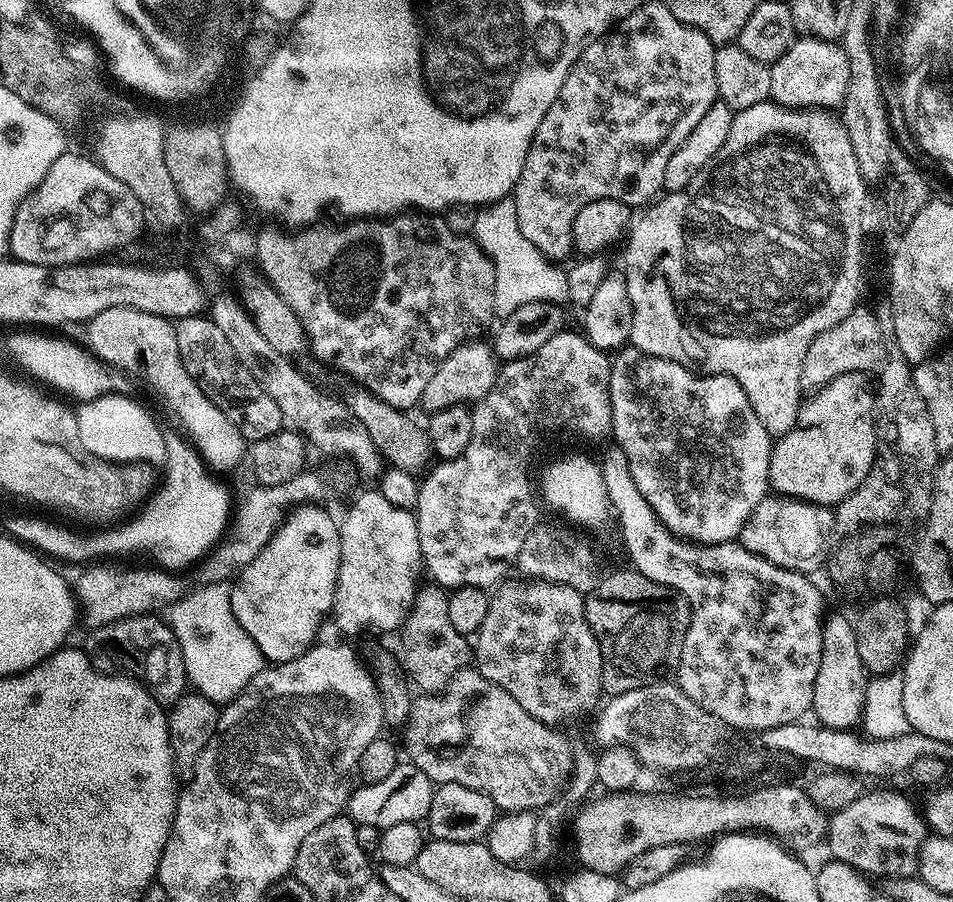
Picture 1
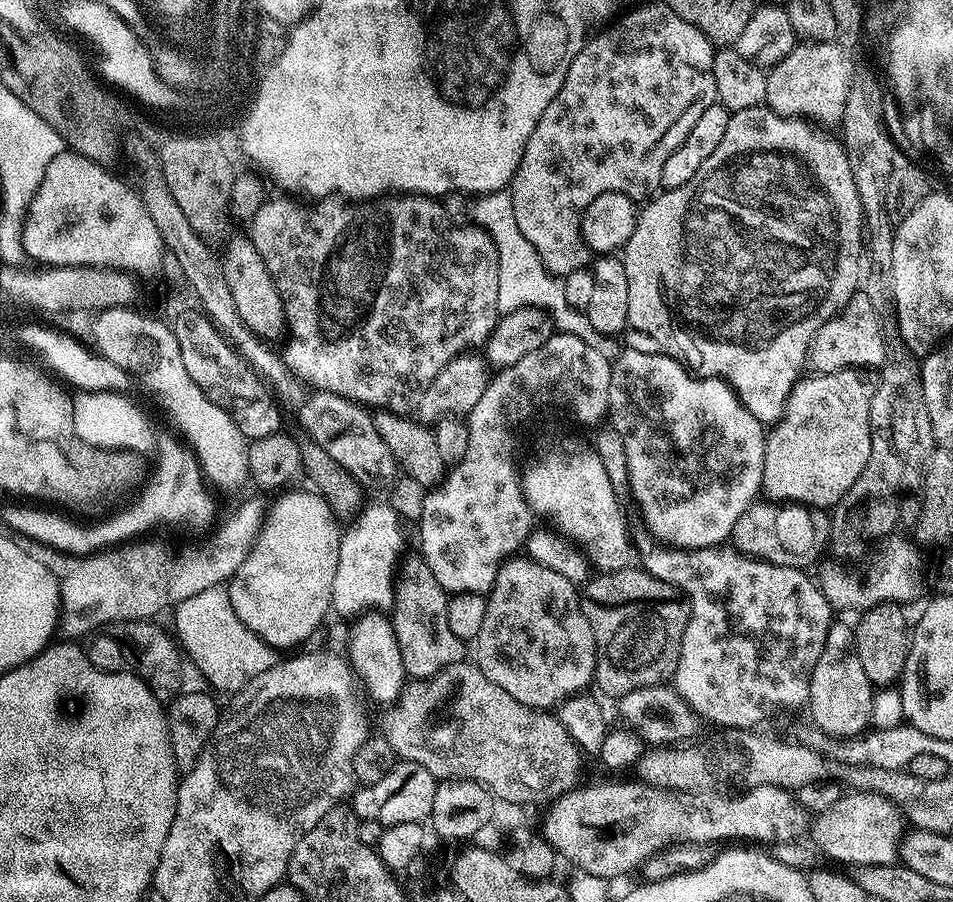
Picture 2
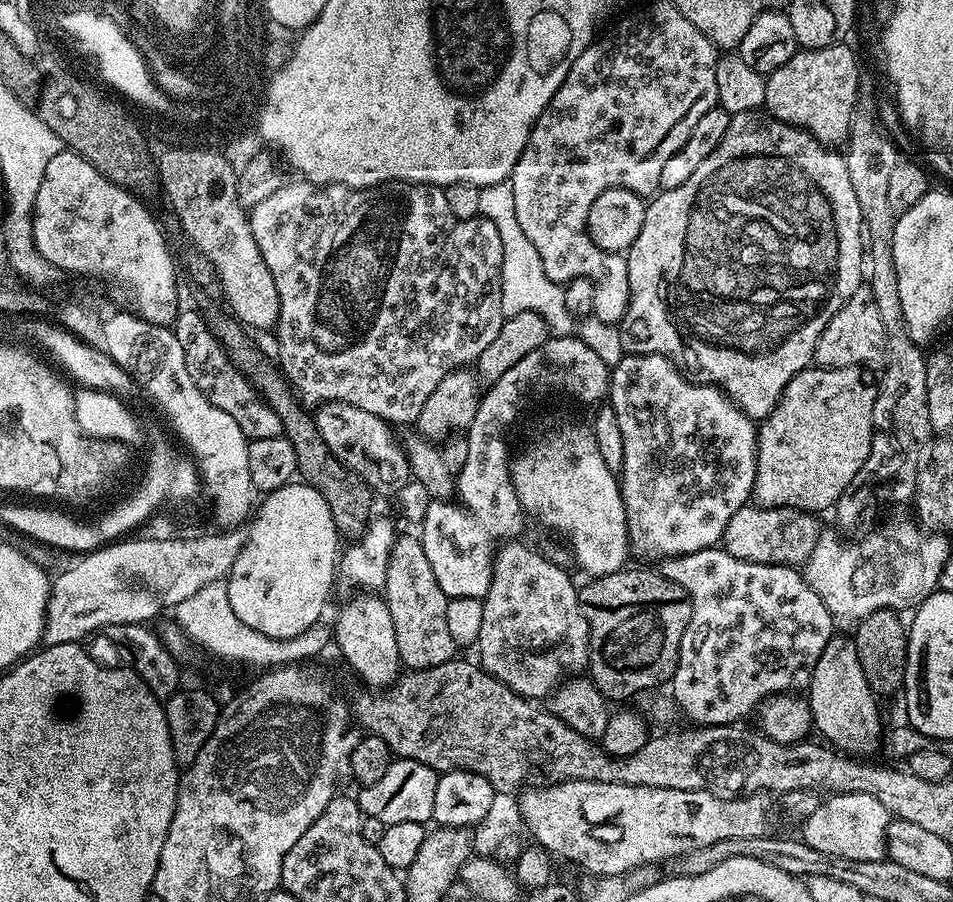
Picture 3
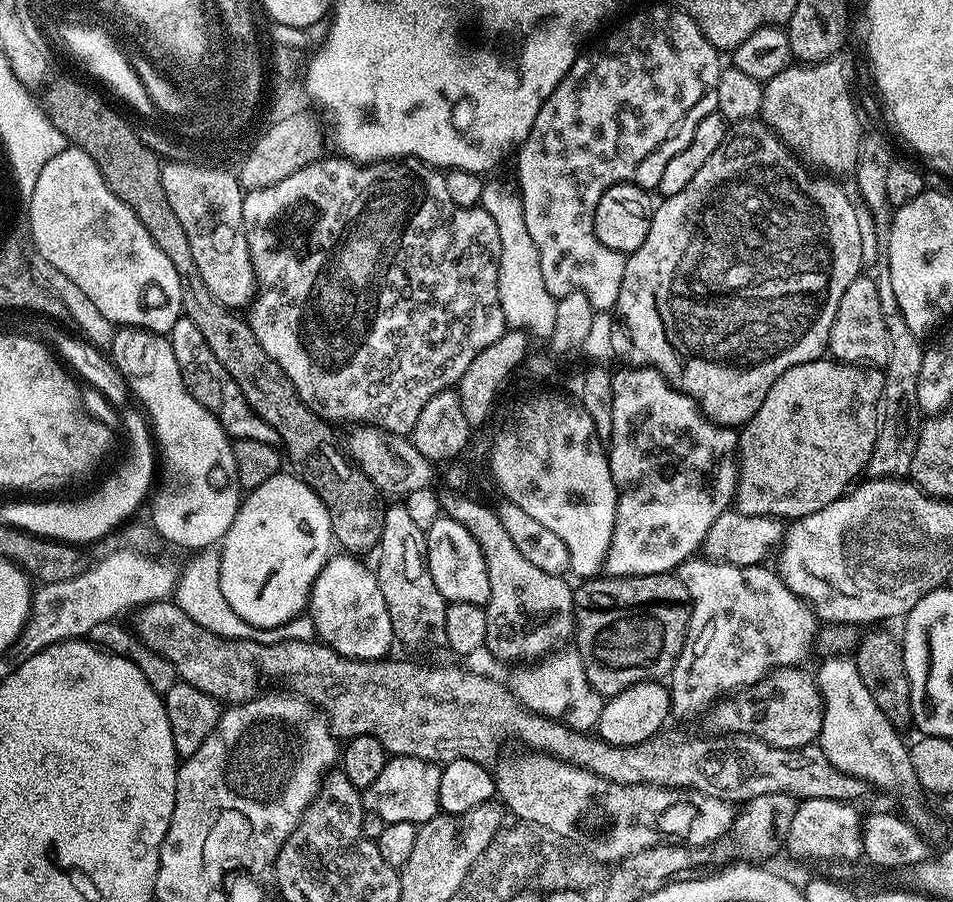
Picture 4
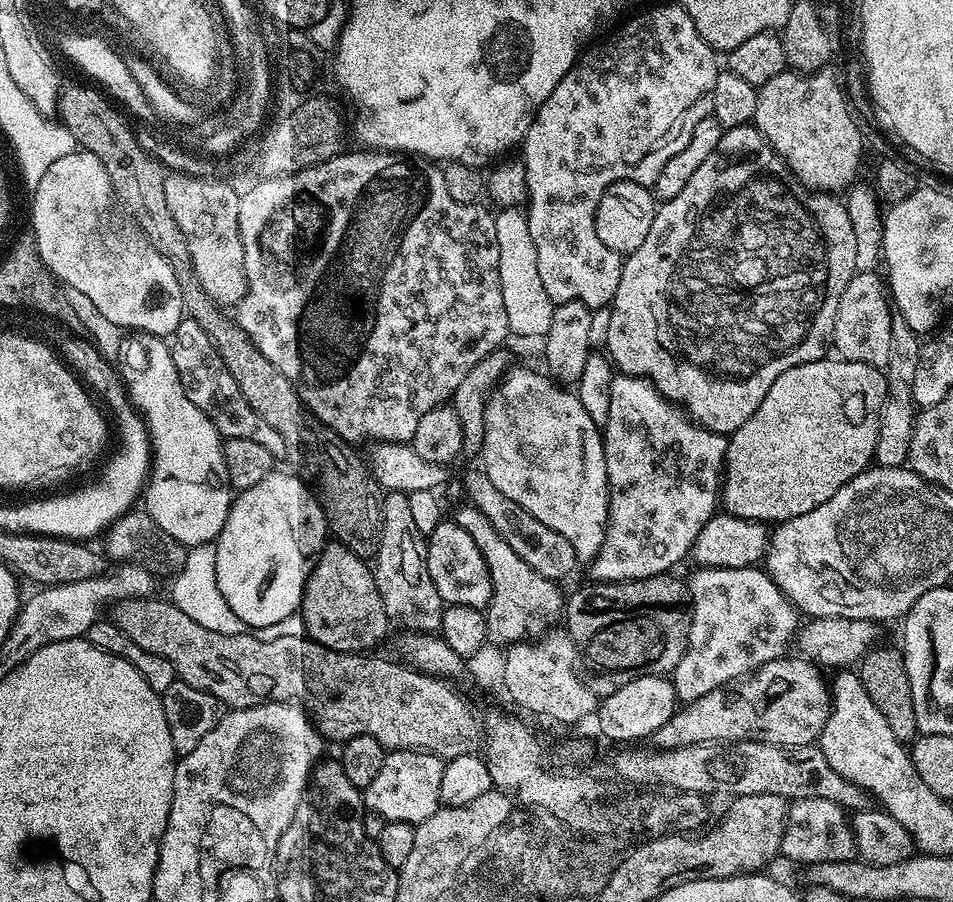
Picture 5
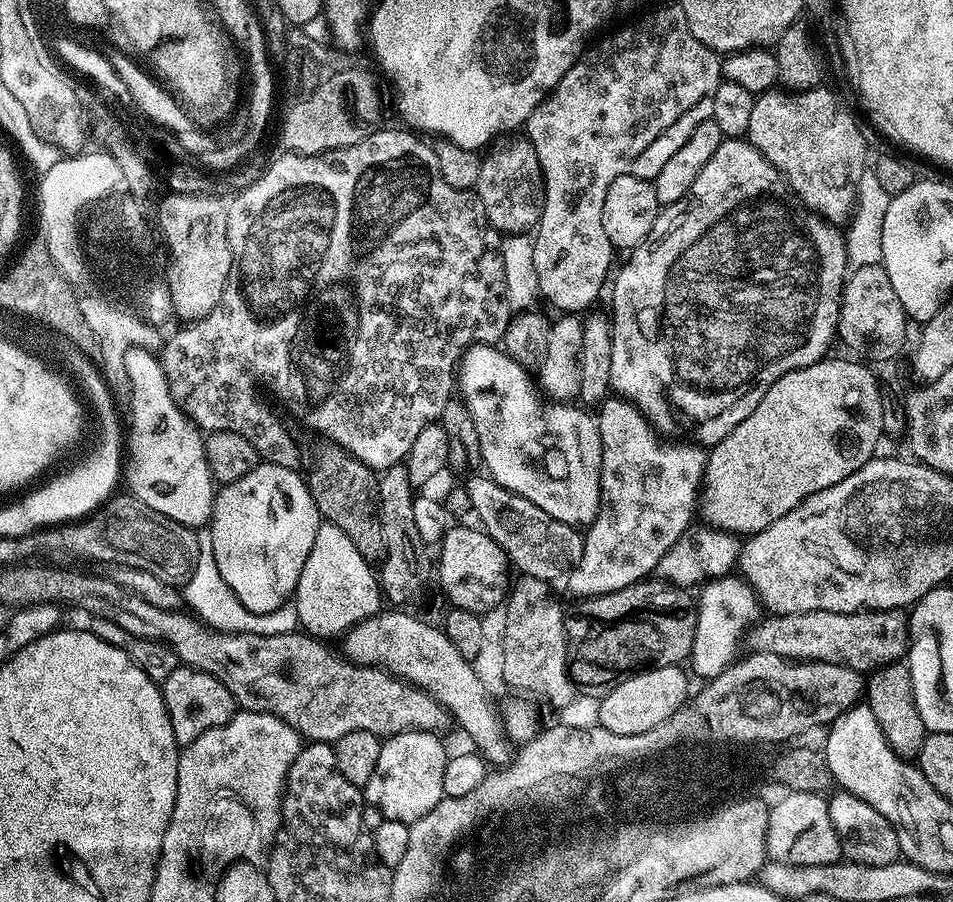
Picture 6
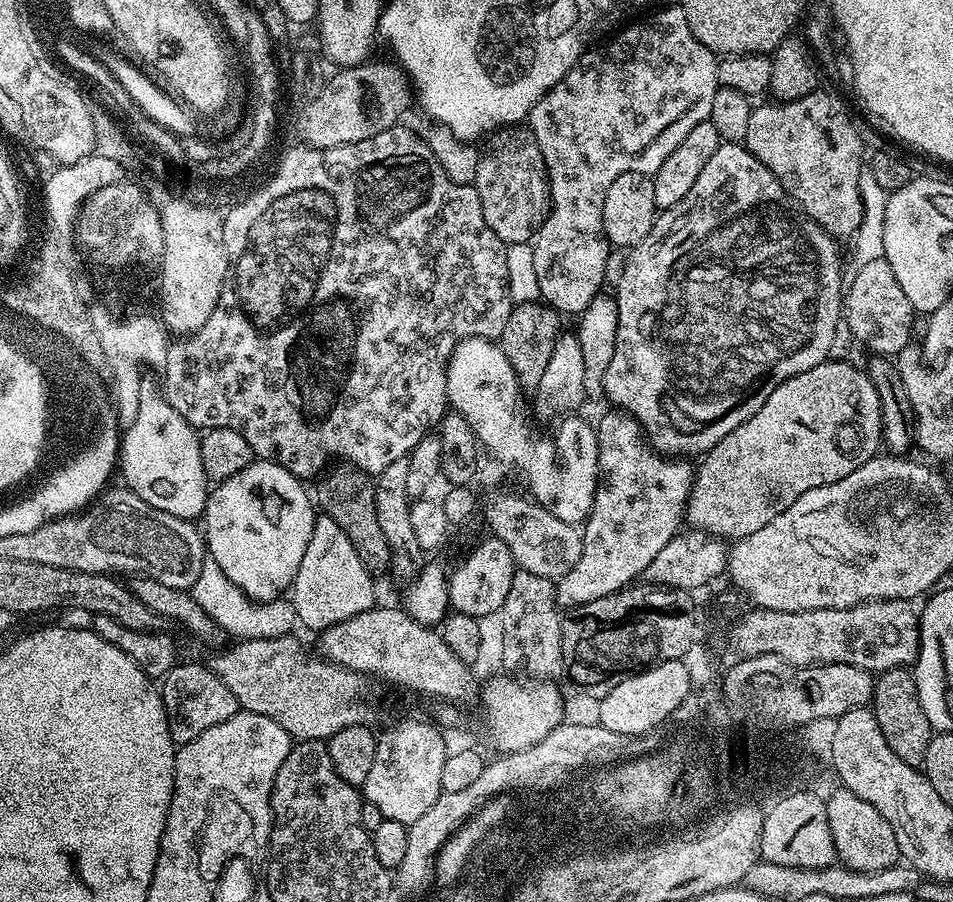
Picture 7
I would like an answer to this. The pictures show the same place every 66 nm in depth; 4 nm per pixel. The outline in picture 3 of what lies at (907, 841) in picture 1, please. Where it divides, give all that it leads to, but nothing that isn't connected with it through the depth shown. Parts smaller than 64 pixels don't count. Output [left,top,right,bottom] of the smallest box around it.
[802,792,889,862]

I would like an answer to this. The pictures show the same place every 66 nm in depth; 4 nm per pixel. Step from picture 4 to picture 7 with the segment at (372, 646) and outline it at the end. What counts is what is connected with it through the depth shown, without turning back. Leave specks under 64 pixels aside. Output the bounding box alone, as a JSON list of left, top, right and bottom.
[290,515,377,634]

